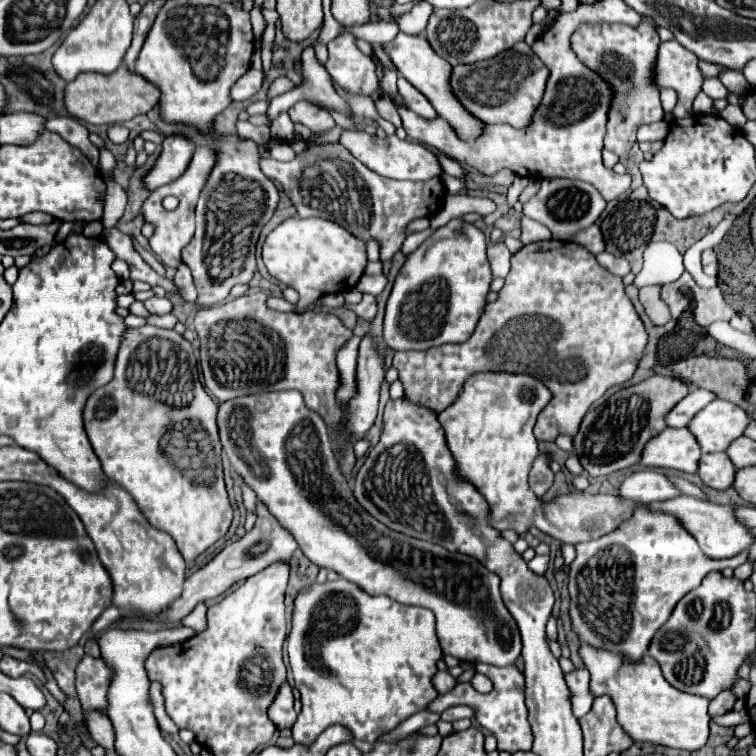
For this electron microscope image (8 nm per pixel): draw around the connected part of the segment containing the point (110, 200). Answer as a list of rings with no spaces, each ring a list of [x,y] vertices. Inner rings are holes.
[[[114,180],[106,184],[106,196],[104,196],[104,216],[102,226],[112,228],[126,208],[126,192],[122,186],[118,186]]]

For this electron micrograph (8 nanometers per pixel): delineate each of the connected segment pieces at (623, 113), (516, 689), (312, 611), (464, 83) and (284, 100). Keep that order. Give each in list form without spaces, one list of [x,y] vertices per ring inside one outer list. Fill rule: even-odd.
[[[644,18],[640,26],[624,26],[624,24],[600,24],[600,26],[582,26],[576,30],[578,34],[572,36],[572,48],[580,56],[586,66],[598,70],[606,76],[614,90],[616,98],[610,108],[610,134],[606,134],[606,150],[614,152],[616,156],[628,154],[628,150],[636,144],[636,130],[642,124],[652,124],[664,118],[660,106],[660,92],[658,86],[652,82],[652,66],[656,60],[658,50],[658,34],[656,24],[650,18]]]
[[[478,664],[478,666],[484,666],[480,672],[484,672],[494,684],[494,690],[490,694],[480,694],[472,688],[470,682],[460,682],[454,690],[436,698],[428,710],[442,714],[446,708],[468,704],[476,710],[476,720],[498,738],[498,750],[508,750],[510,754],[518,750],[530,750],[532,736],[528,724],[528,710],[524,704],[524,674],[516,666],[506,666],[506,668],[498,668],[490,664]]]
[[[344,578],[324,584],[310,584],[298,592],[292,612],[292,630],[286,638],[286,650],[294,672],[294,684],[302,696],[302,710],[292,726],[292,738],[296,744],[312,744],[318,734],[334,724],[348,728],[354,738],[372,744],[412,714],[426,710],[438,696],[432,678],[438,672],[436,664],[442,658],[442,648],[434,634],[434,614],[420,606],[398,604],[388,596],[370,596]],[[312,622],[334,622],[334,638],[324,638]]]
[[[518,42],[512,50],[504,50],[496,58],[476,62],[470,66],[454,68],[454,94],[458,100],[482,122],[486,124],[510,124],[514,128],[528,128],[540,98],[544,96],[544,86],[548,80],[548,68],[526,42]]]
[[[306,48],[302,52],[302,82],[294,90],[280,94],[270,100],[268,116],[274,120],[282,110],[288,110],[298,100],[312,100],[320,106],[340,112],[344,116],[350,116],[350,106],[346,98],[342,98],[332,82],[332,76],[328,74],[326,66],[316,60],[314,48]]]

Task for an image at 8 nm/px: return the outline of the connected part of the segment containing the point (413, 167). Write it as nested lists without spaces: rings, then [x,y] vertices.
[[[362,126],[342,130],[340,142],[342,142],[362,164],[366,164],[370,170],[374,170],[376,174],[382,174],[382,176],[386,176],[386,178],[396,178],[396,180],[430,180],[430,178],[442,174],[442,168],[440,168],[436,156],[434,156],[426,146],[422,146],[422,144],[418,144],[418,142],[400,140],[398,136],[386,136],[385,138],[370,136],[370,134],[364,132]]]

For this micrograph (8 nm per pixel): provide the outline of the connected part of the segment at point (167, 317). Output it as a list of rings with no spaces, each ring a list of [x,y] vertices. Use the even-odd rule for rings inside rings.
[[[150,314],[146,320],[148,320],[148,324],[158,326],[158,328],[174,328],[174,324],[178,322],[174,314],[164,314],[164,316],[154,316],[154,314]]]

